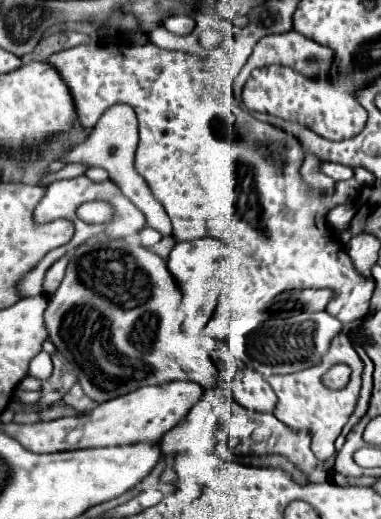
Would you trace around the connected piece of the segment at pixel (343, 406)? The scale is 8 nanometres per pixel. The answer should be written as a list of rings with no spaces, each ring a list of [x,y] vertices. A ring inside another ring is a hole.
[[[338,334],[332,340],[332,344],[330,344],[330,348],[324,354],[320,364],[316,364],[312,368],[306,368],[306,370],[300,370],[300,372],[294,372],[294,374],[268,376],[266,378],[268,384],[274,388],[274,392],[278,396],[278,404],[274,408],[274,416],[280,422],[284,422],[286,426],[290,426],[290,428],[308,428],[312,432],[312,452],[320,460],[326,460],[326,458],[330,458],[336,452],[334,442],[340,436],[340,430],[346,424],[346,420],[352,414],[352,410],[356,406],[356,400],[358,400],[362,370],[364,370],[364,362],[358,356],[356,348],[352,346],[350,338],[346,334]],[[336,362],[346,362],[352,368],[350,382],[342,390],[328,390],[328,388],[324,388],[324,384],[320,384],[320,376]]]

